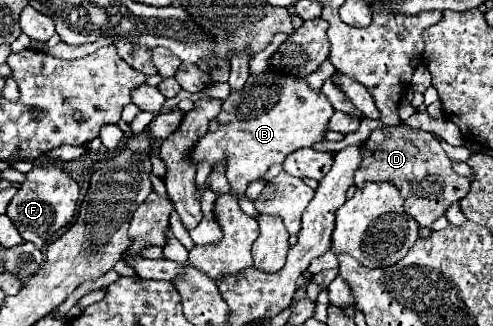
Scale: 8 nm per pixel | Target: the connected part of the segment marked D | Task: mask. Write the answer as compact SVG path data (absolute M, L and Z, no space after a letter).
M406 124L374 130L362 144L362 156L362 168L354 174L356 186L378 180L392 182L402 192L406 212L420 226L430 226L434 220L446 214L452 202L462 200L470 192L470 180L452 170L450 158L430 132L414 130Z

